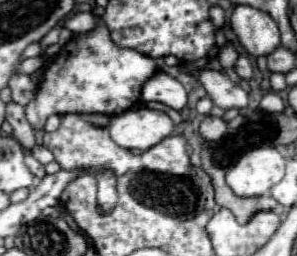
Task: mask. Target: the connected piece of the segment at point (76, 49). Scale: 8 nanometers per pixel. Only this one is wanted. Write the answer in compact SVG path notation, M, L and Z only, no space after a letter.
M98 19L98 27L86 35L76 35L62 53L44 69L38 95L26 105L26 119L34 129L42 129L48 115L64 113L104 113L120 115L140 101L142 85L156 73L156 61L136 49L116 47L108 29Z

